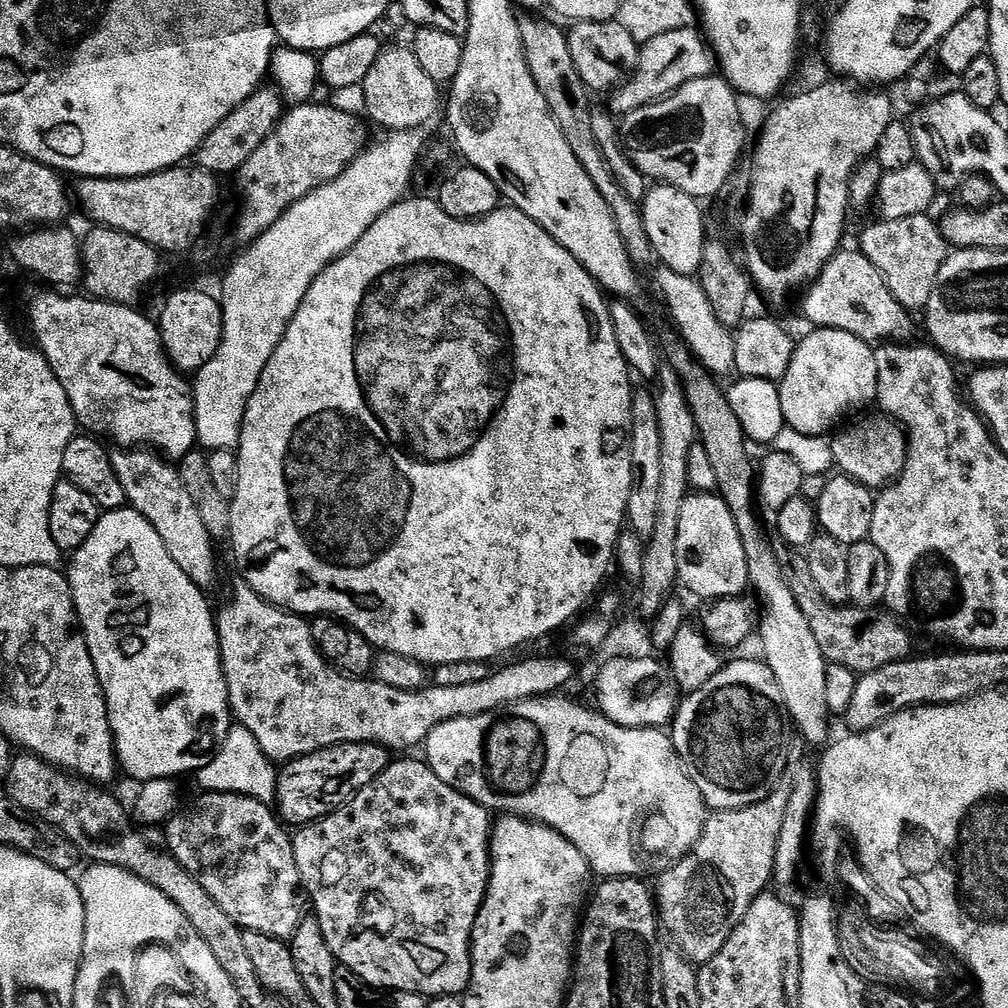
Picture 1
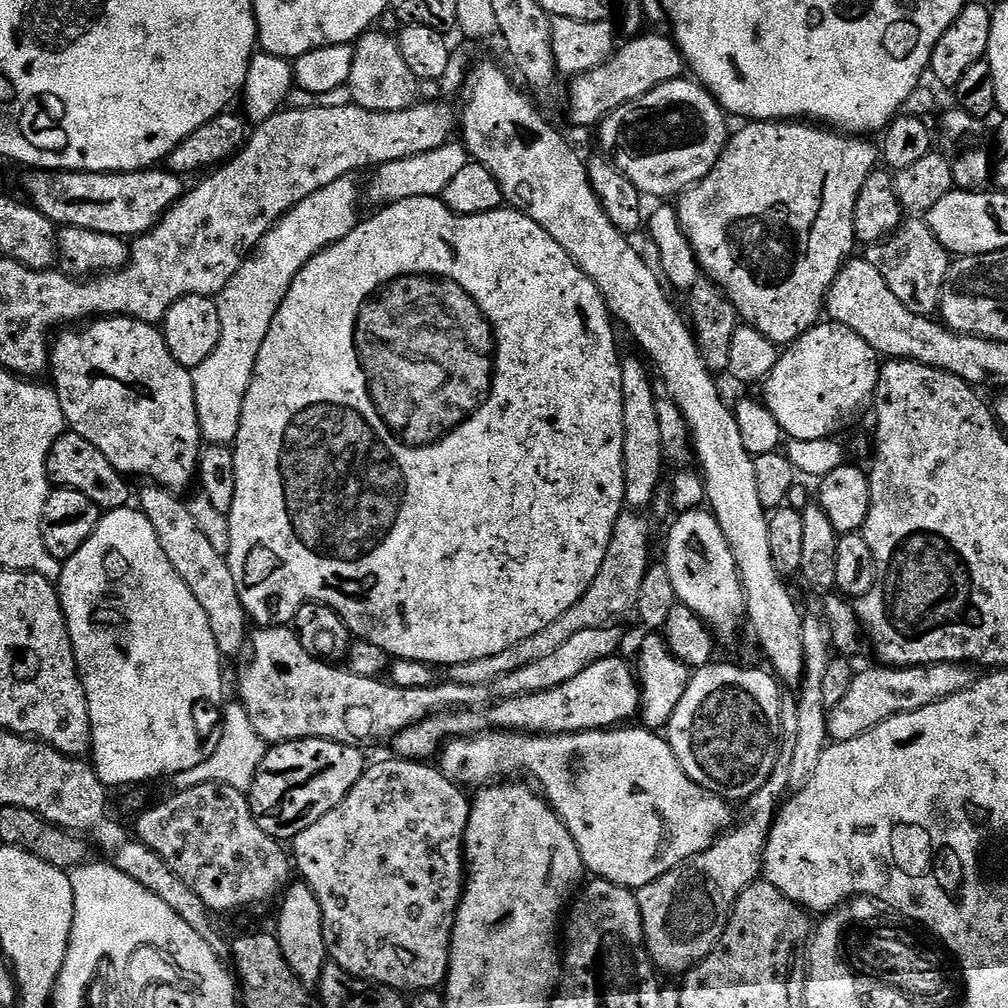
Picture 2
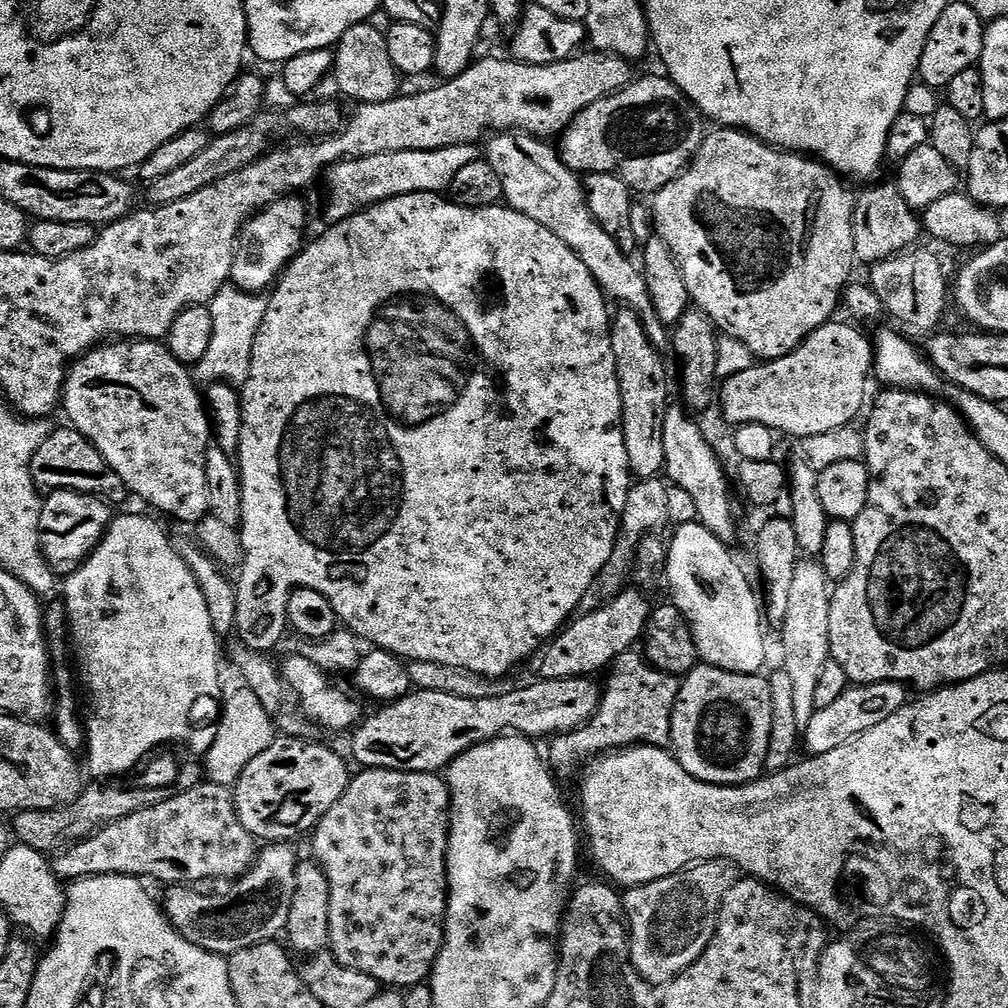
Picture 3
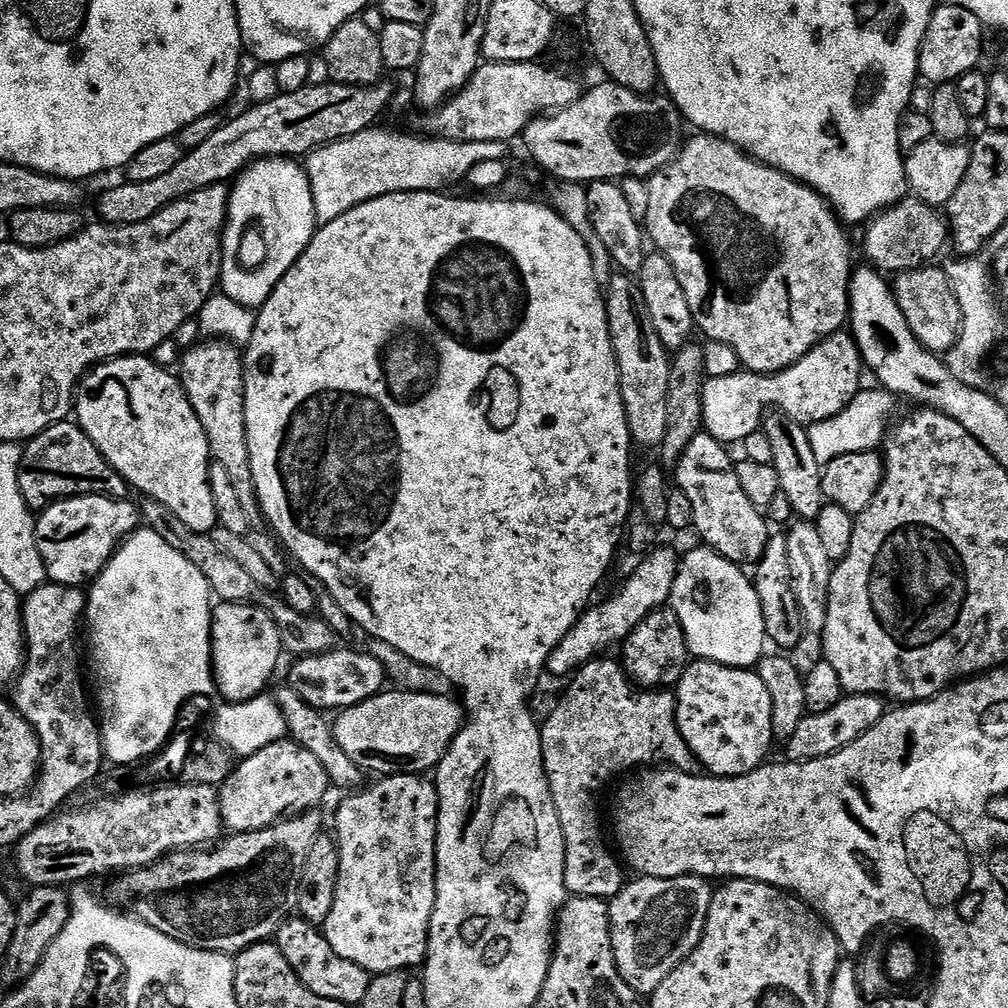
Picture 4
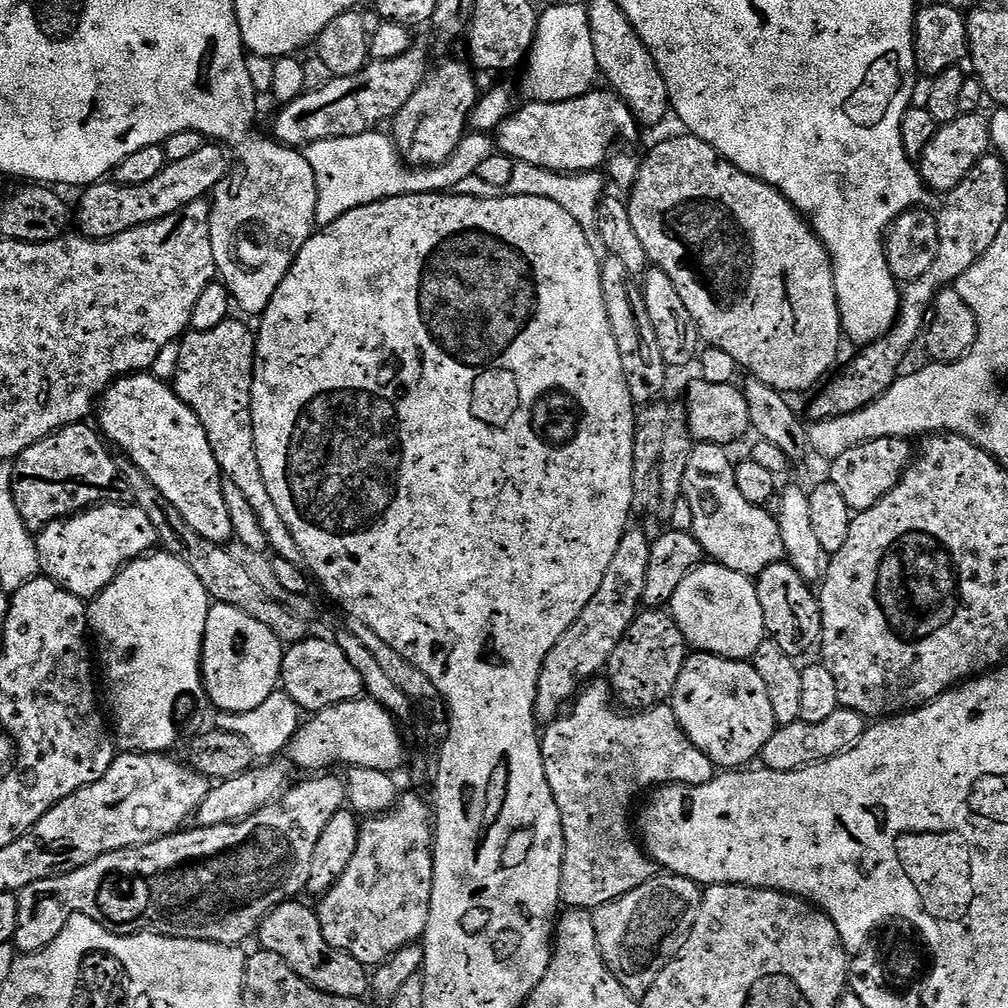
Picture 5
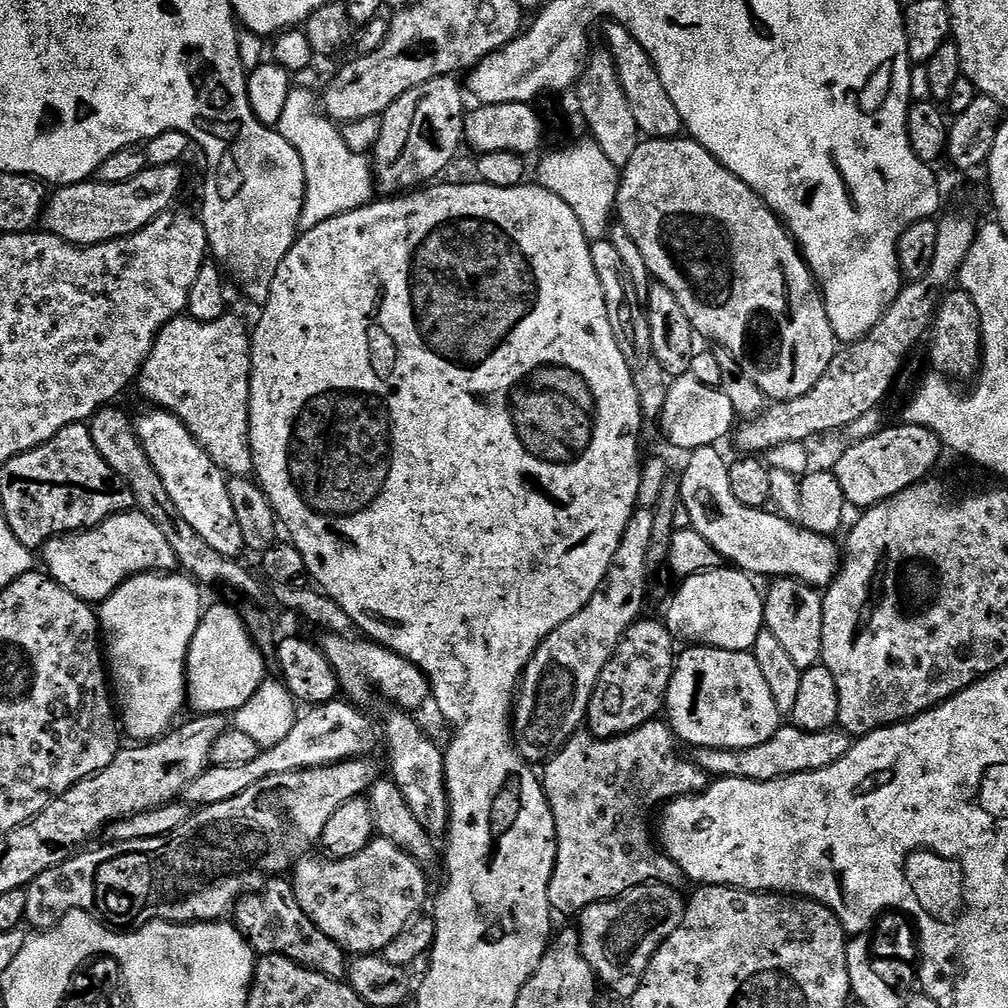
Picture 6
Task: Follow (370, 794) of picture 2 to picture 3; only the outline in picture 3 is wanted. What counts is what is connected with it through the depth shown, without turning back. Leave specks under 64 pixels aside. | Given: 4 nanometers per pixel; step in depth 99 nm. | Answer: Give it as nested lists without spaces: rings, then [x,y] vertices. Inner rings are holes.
[[[365,768],[357,771],[349,779],[348,788],[330,806],[330,810],[316,823],[311,833],[314,858],[324,868],[326,878],[330,882],[330,934],[328,943],[330,951],[338,962],[350,966],[354,970],[362,970],[362,974],[370,974],[379,980],[381,985],[391,986],[396,990],[407,990],[414,984],[425,983],[431,977],[432,967],[444,944],[444,919],[448,909],[448,825],[452,810],[452,793],[448,790],[447,779],[435,772],[403,772],[402,770],[386,770],[385,768]]]

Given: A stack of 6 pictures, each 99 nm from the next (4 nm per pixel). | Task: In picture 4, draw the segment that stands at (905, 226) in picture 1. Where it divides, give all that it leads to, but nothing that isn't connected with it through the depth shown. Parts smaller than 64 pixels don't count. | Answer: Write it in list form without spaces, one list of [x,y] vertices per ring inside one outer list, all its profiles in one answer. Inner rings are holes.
[[[925,266],[899,273],[895,277],[896,282],[894,280],[894,293],[898,310],[906,314],[906,322],[910,330],[914,330],[914,338],[918,338],[918,342],[922,342],[926,350],[947,354],[956,346],[956,339],[960,336],[962,312],[958,306],[958,298],[954,298],[947,271],[943,267],[936,267]]]

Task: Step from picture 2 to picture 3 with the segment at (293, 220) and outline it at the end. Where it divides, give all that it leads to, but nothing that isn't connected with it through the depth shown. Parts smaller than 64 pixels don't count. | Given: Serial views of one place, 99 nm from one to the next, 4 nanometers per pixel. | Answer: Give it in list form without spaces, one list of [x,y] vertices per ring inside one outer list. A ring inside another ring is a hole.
[[[226,286],[212,299],[210,305],[214,318],[214,338],[201,360],[194,365],[194,379],[197,385],[211,386],[218,383],[243,386],[250,374],[250,358],[254,350],[254,338],[266,318],[267,299],[255,292],[244,292],[235,286]]]

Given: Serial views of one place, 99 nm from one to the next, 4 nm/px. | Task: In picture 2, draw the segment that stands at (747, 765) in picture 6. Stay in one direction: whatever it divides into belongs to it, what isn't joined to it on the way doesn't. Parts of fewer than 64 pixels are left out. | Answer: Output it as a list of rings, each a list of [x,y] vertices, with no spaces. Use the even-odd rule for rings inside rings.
[[[927,664],[913,668],[875,667],[868,668],[865,672],[857,671],[850,682],[850,690],[846,690],[846,698],[842,698],[842,702],[838,702],[838,706],[834,706],[827,713],[827,735],[833,741],[858,738],[863,732],[869,732],[874,726],[886,722],[891,716],[922,710],[922,706],[930,706],[934,702],[945,700],[966,690],[978,679],[977,673],[972,673],[975,671],[967,664]]]

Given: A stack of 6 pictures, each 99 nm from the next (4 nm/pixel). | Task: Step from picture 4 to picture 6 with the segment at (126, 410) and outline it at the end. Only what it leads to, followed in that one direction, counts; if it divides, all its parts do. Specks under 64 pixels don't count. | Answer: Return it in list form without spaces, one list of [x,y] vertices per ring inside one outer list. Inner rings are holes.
[[[148,410],[141,420],[135,421],[136,436],[146,450],[146,458],[158,470],[158,478],[162,478],[162,486],[166,486],[166,494],[178,506],[178,514],[198,530],[198,534],[218,554],[239,557],[245,551],[241,527],[235,518],[234,505],[230,502],[230,491],[227,489],[226,473],[218,467],[198,446],[198,442],[186,430],[186,426],[173,412]]]

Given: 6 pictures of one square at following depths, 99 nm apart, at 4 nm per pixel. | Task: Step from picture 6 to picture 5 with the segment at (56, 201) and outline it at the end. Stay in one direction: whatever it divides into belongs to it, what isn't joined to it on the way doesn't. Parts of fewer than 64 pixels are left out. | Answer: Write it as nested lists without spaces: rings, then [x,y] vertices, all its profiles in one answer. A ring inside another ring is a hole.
[[[206,142],[200,150],[182,161],[165,164],[162,174],[150,178],[150,182],[142,182],[138,186],[115,182],[89,184],[83,189],[80,209],[77,212],[75,209],[75,223],[76,220],[80,223],[79,231],[89,240],[108,240],[131,228],[166,218],[166,214],[174,214],[182,206],[190,206],[190,202],[203,200],[215,193],[218,182],[222,182],[230,172],[227,154],[219,143]]]

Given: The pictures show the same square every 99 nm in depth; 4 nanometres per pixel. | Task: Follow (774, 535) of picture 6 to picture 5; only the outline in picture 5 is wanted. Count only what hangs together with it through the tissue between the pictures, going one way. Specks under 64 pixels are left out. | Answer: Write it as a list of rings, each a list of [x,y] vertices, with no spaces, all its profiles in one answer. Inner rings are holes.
[[[703,442],[697,443],[692,449],[689,465],[686,466],[686,476],[683,479],[683,497],[685,503],[688,502],[692,516],[693,526],[691,525],[690,528],[705,555],[708,555],[715,563],[755,578],[762,570],[766,570],[766,566],[779,564],[785,559],[784,539],[776,516],[768,513],[767,507],[754,506],[743,497],[734,479],[735,463],[730,460],[726,452],[727,449],[723,445]]]

